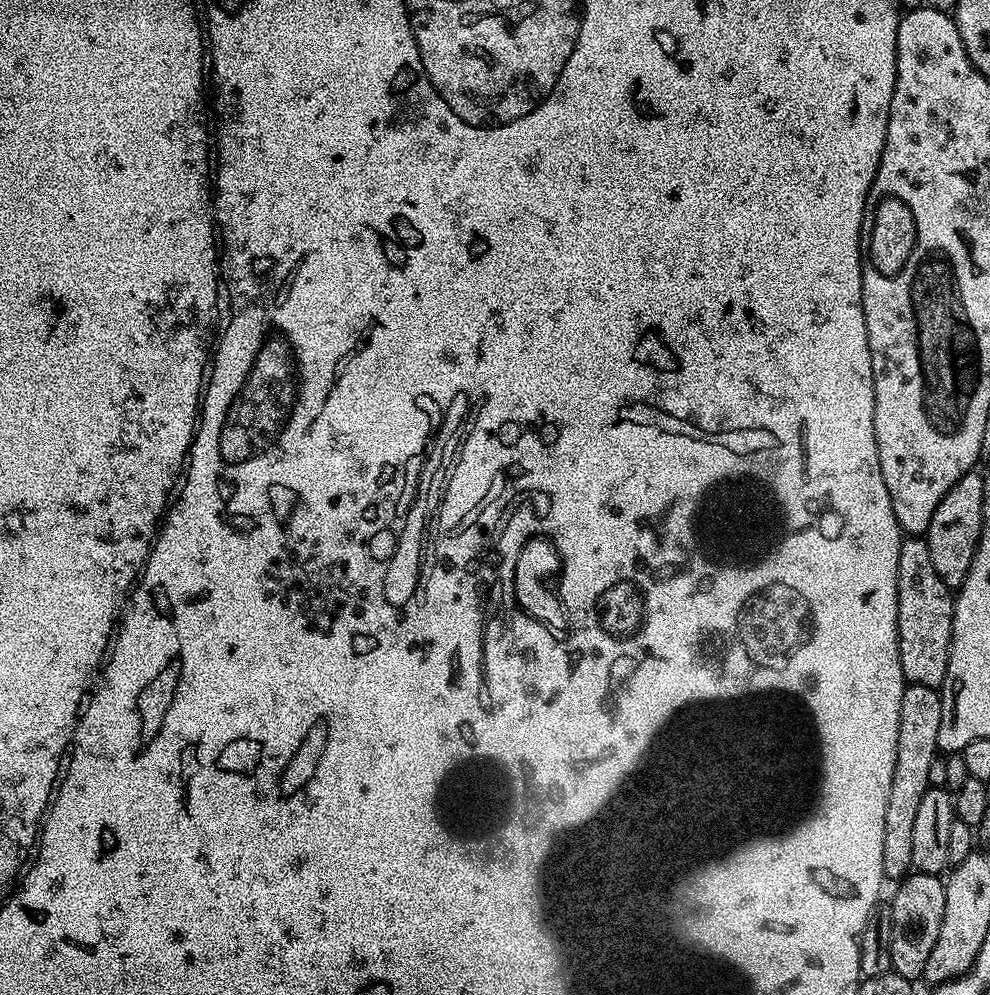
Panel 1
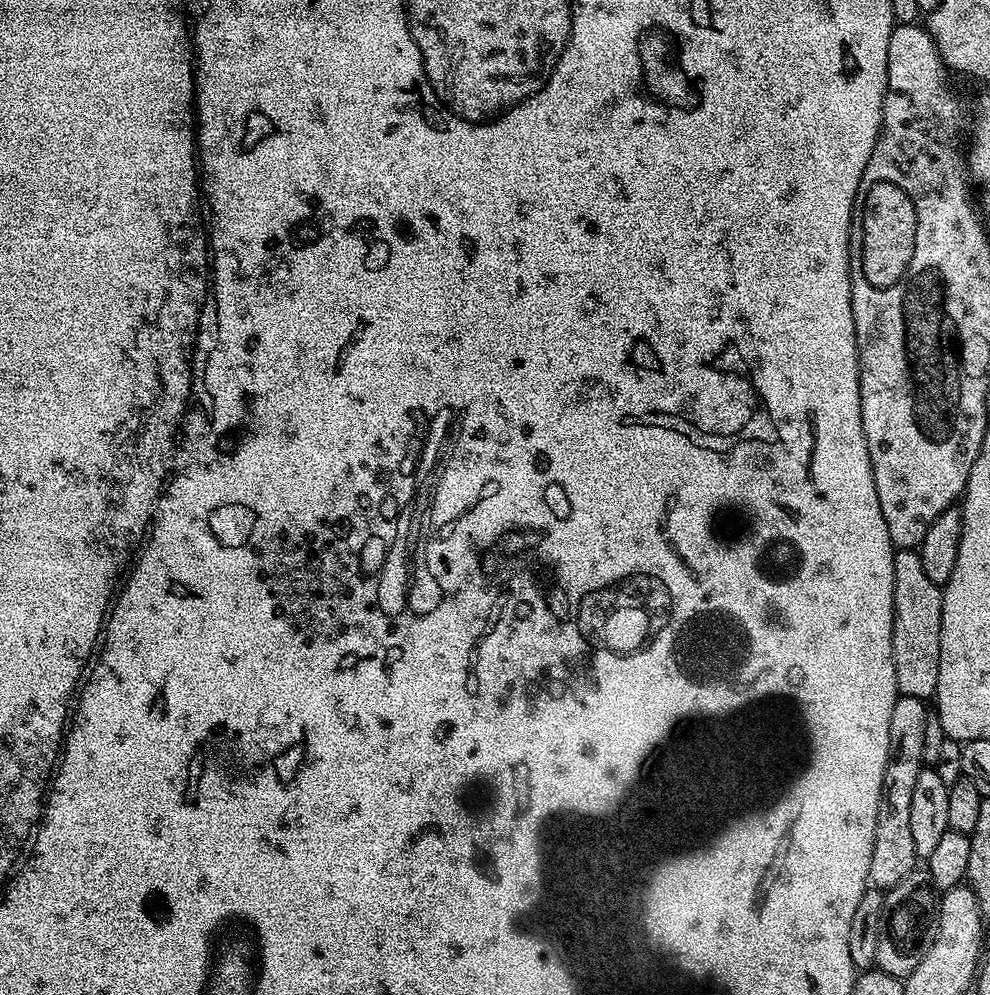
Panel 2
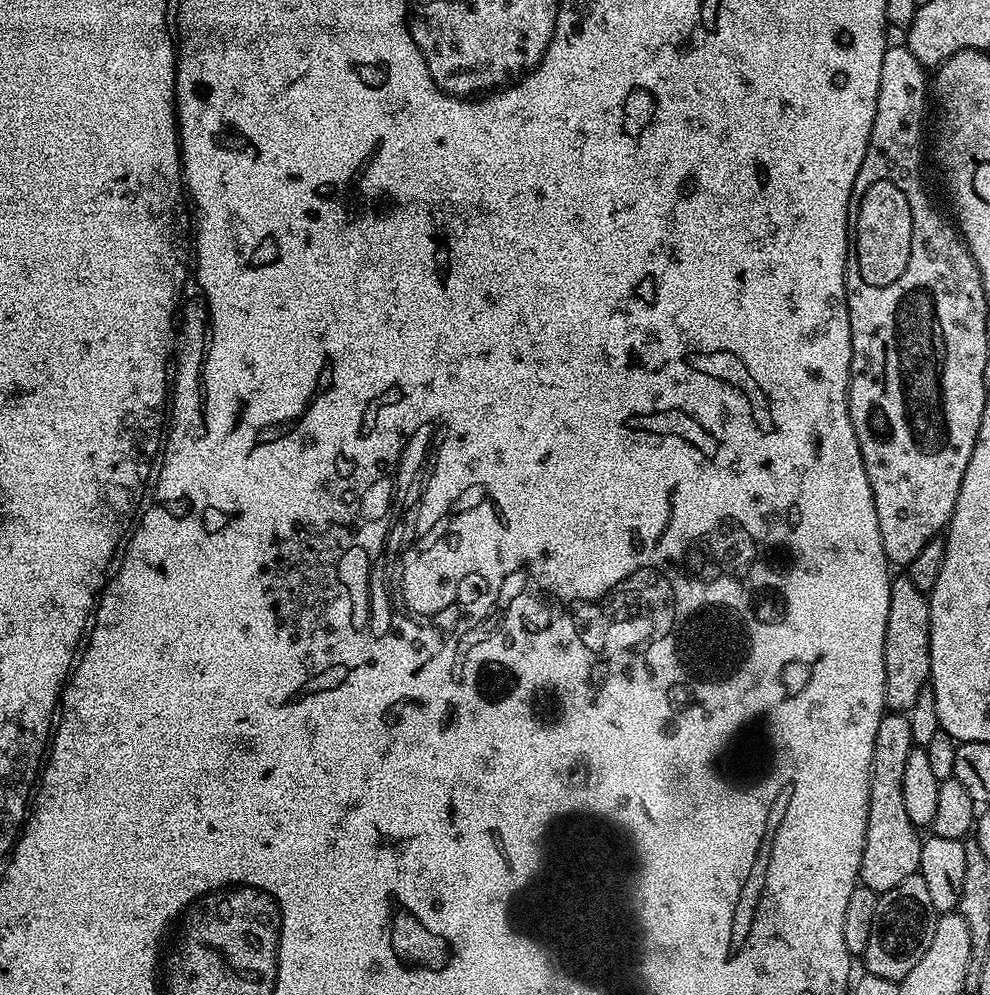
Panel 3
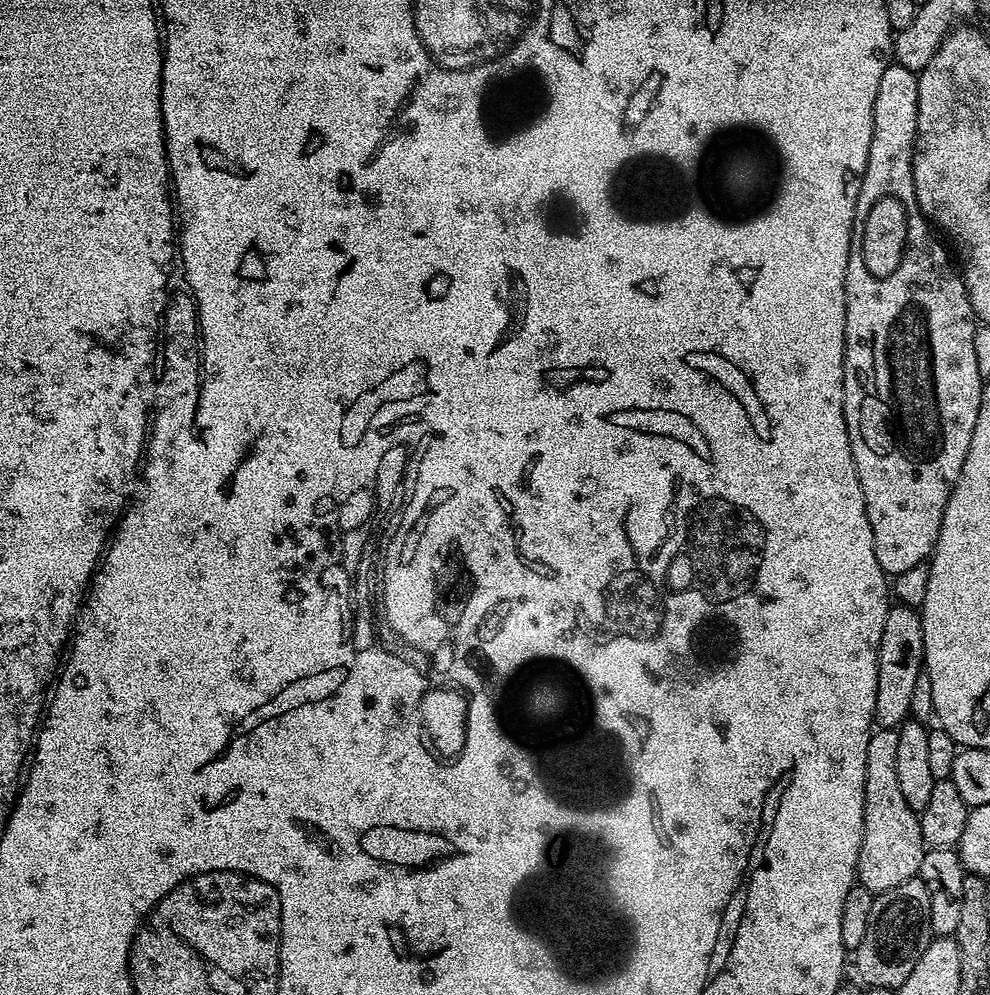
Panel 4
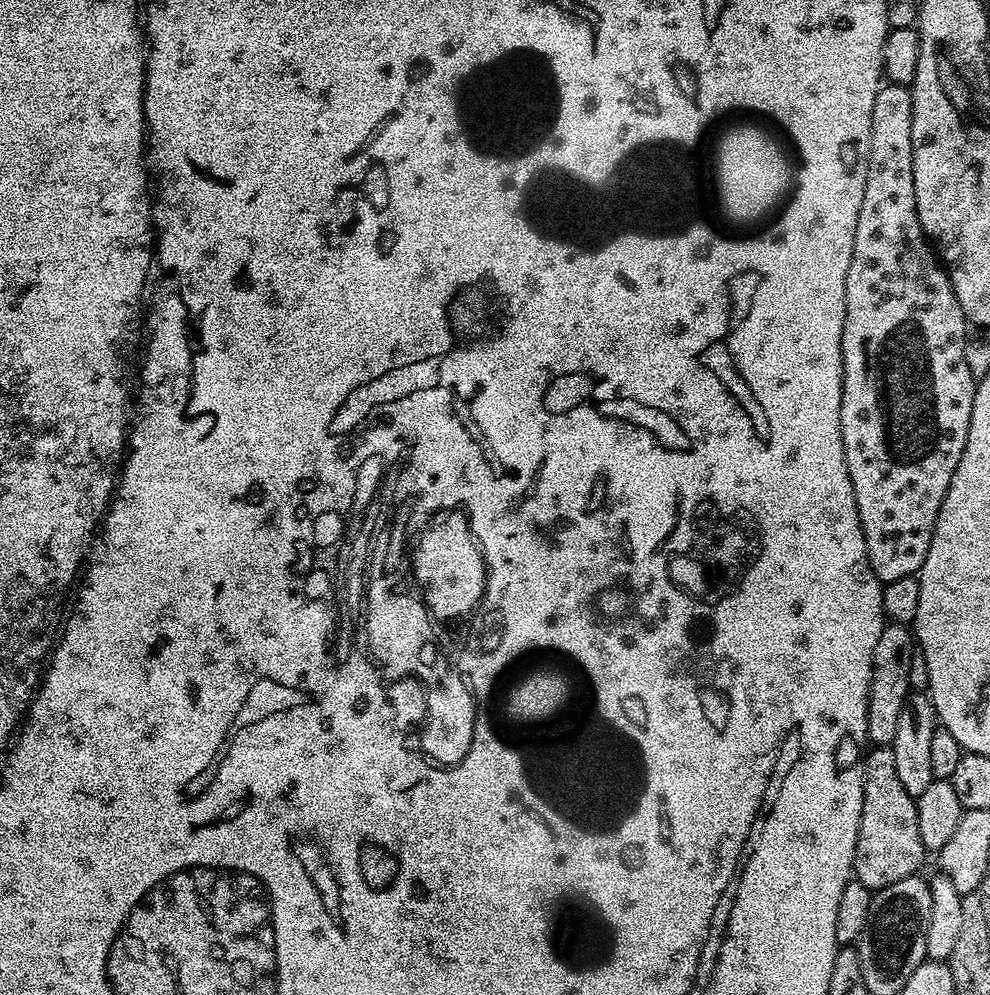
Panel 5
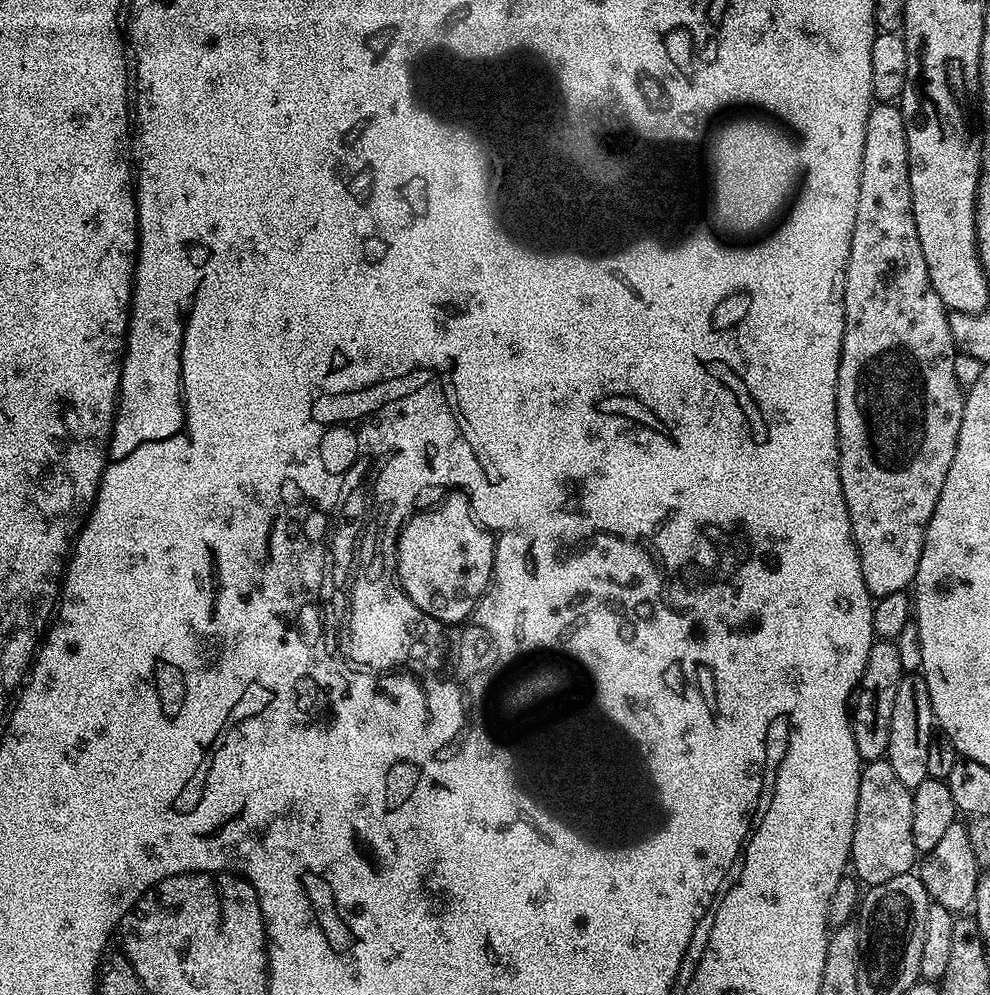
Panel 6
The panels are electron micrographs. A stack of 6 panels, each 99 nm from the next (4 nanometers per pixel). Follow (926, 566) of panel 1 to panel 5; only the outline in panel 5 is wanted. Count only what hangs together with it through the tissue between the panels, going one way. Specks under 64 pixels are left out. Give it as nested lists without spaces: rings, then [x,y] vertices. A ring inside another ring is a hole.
[[[885,623],[882,634],[874,646],[872,677],[868,687],[868,709],[866,710],[866,730],[868,739],[876,746],[890,746],[898,730],[898,714],[910,695],[908,677],[914,651],[914,636],[903,624]]]

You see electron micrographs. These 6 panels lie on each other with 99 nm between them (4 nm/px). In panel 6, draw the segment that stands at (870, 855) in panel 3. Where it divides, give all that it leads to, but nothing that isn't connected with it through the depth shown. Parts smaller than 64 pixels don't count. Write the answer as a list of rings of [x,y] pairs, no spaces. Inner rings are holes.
[[[887,758],[869,760],[861,767],[850,857],[851,871],[861,885],[890,882],[890,878],[898,878],[898,874],[912,872],[917,867],[912,794],[913,789],[899,780]]]

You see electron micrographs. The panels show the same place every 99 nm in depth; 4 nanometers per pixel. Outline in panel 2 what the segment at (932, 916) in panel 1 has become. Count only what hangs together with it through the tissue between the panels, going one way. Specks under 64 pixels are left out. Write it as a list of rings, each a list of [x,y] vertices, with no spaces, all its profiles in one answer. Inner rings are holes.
[[[917,870],[902,878],[898,886],[884,892],[884,919],[881,920],[878,930],[876,955],[876,968],[879,971],[907,978],[914,966],[918,966],[918,962],[926,958],[926,950],[930,950],[936,937],[938,896],[933,888],[932,877],[927,871]]]

